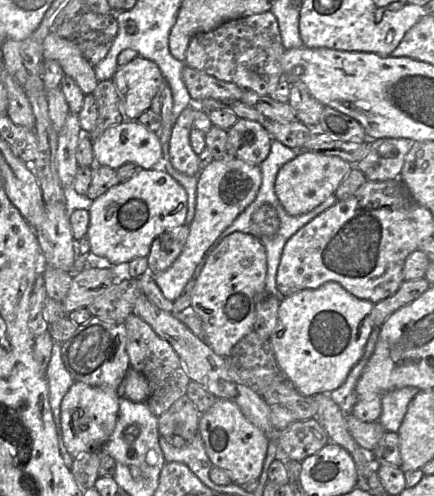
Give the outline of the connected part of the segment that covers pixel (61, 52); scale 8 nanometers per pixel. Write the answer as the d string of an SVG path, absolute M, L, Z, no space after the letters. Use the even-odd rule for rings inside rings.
M49 33L43 43L43 57L58 61L64 74L70 76L85 95L93 93L99 82L94 67L71 41Z

